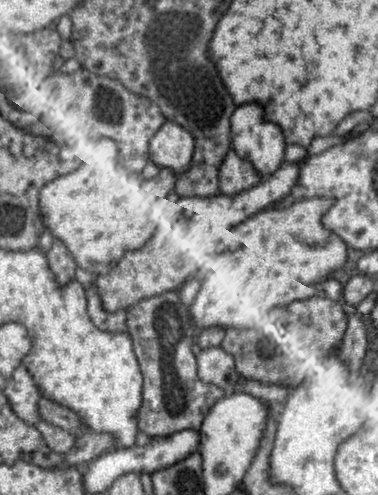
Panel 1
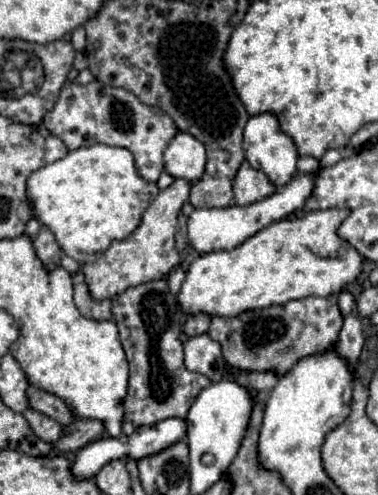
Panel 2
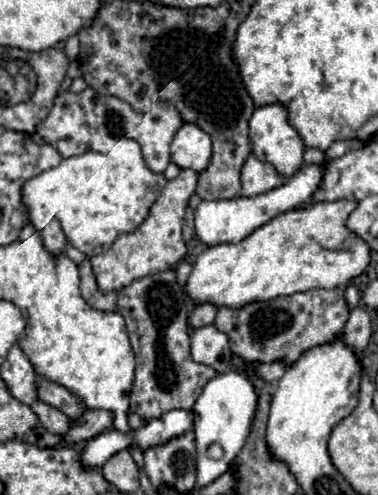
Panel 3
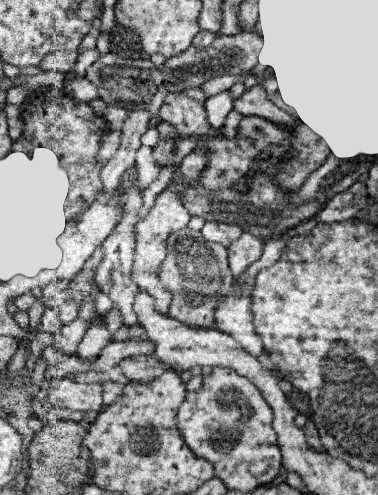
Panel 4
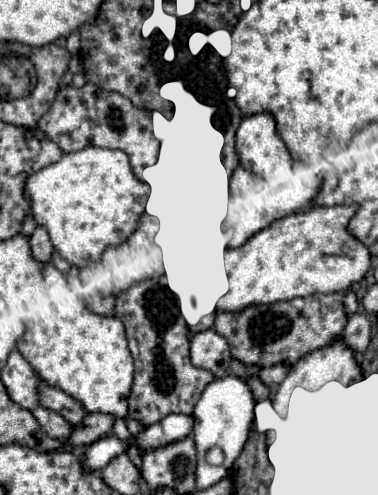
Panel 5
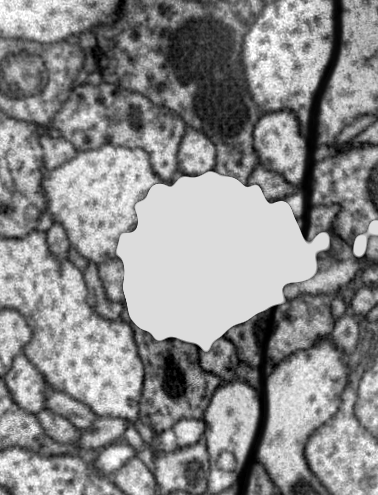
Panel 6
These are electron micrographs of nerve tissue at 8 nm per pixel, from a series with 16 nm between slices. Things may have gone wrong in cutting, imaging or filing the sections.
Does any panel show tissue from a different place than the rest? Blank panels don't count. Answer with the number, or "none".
4

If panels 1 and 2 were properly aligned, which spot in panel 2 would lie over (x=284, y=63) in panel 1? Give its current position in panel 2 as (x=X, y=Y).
(x=297, y=74)

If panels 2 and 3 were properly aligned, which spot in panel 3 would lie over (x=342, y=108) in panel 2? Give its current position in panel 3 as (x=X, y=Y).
(x=349, y=100)

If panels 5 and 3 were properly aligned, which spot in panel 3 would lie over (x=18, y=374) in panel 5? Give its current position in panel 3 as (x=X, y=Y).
(x=19, y=369)

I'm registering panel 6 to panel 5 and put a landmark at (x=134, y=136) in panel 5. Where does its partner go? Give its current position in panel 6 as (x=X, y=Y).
(x=154, y=135)

